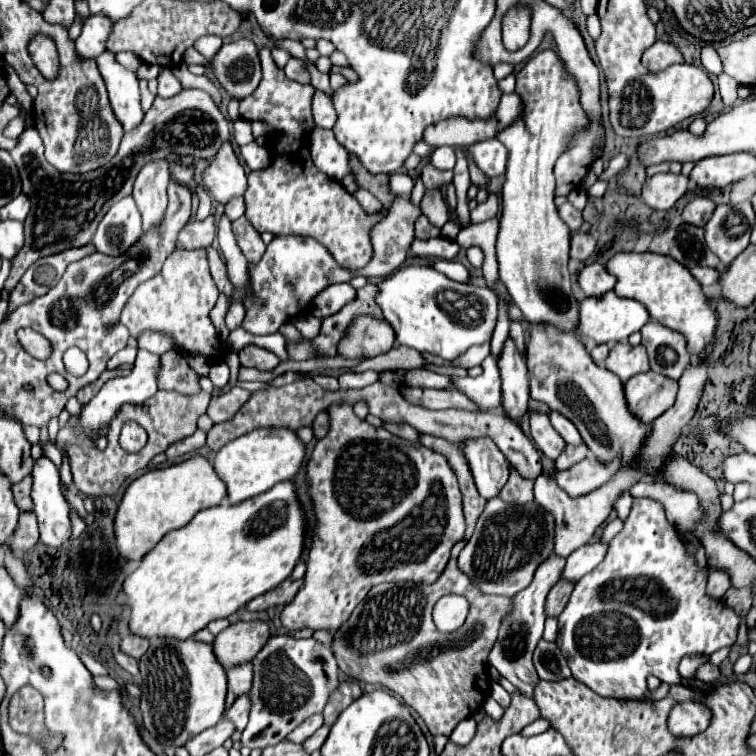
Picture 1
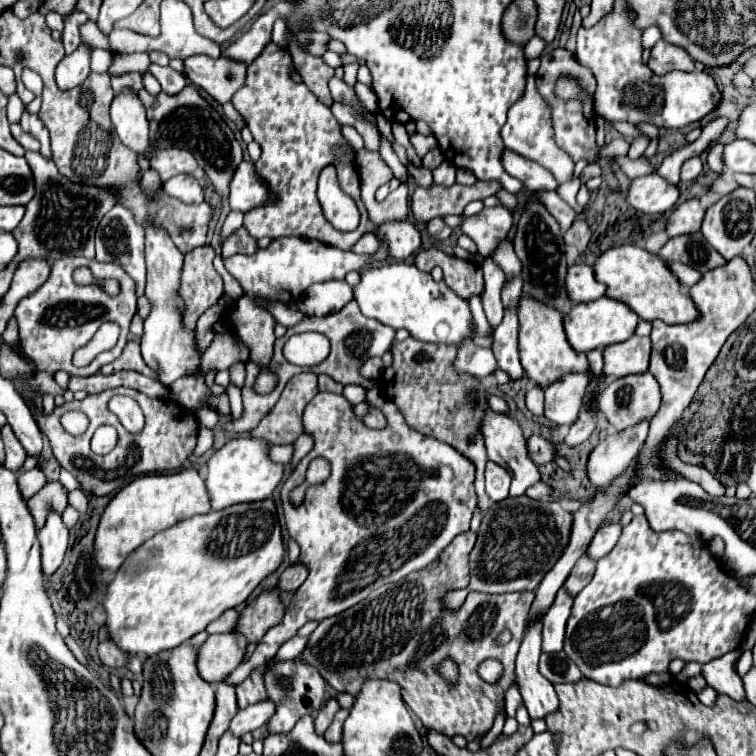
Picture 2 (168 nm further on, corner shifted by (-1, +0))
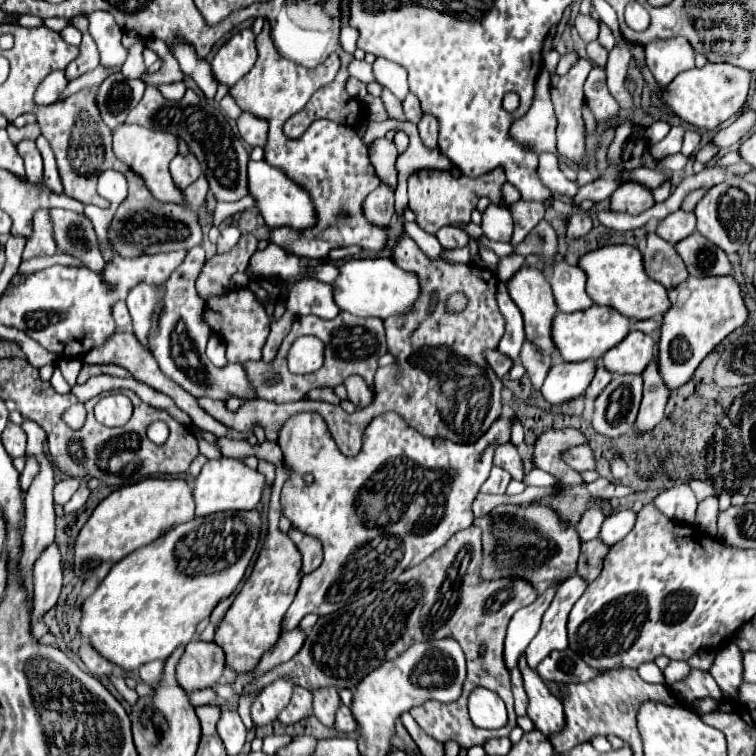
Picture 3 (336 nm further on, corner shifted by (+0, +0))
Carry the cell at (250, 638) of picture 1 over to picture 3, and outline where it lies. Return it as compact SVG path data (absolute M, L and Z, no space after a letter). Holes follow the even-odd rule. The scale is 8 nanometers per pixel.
M192 640L176 666L178 684L186 690L214 686L226 668L226 654L216 642Z

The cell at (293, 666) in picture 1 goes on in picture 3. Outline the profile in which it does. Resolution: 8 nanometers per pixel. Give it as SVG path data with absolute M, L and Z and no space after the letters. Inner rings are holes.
M296 686L292 692L292 698L290 698L290 704L280 712L278 720L282 724L296 724L302 718L308 718L310 714L312 714L312 694L310 694L310 690Z

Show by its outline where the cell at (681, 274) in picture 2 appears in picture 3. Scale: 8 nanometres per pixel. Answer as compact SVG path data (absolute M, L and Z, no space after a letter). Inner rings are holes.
M654 232L648 234L648 242L644 248L644 268L652 280L660 282L668 290L688 278L688 270L682 258L676 254L674 246L666 240L660 240Z

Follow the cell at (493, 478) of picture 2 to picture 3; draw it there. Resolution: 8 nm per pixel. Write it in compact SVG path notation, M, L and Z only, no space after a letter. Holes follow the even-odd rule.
M494 466L488 480L482 484L482 490L484 494L504 494L508 484L510 484L510 474L506 474L506 470L502 470L500 466Z

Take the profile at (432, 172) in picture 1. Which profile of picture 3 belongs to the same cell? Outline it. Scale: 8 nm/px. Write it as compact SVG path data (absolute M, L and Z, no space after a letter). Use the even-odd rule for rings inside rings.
M424 116L418 124L418 130L420 130L420 138L426 148L430 148L430 150L438 148L438 122L436 122L436 118Z

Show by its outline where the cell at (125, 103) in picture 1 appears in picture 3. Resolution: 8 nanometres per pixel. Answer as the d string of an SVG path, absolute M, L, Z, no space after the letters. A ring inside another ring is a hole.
M126 122L118 124L112 130L112 134L114 134L114 154L144 178L148 190L154 194L156 200L166 203L184 203L184 196L175 186L174 181L170 180L170 170L168 170L168 164L172 162L174 154L178 154L178 138L174 134L156 132L156 130L148 130L144 126L126 124Z

